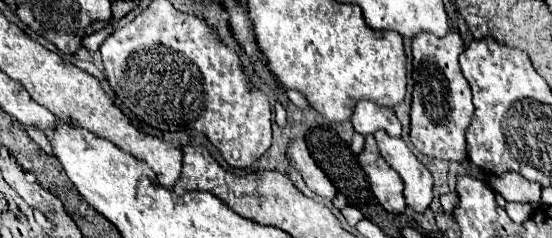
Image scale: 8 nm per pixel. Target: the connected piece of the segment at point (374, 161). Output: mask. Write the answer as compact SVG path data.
M373 135L365 137L365 149L359 155L359 161L361 161L363 171L369 177L369 185L373 189L375 197L379 199L383 209L389 213L395 213L395 215L403 213L407 209L405 195L403 195L403 179L395 173L395 169L391 169L385 163Z

